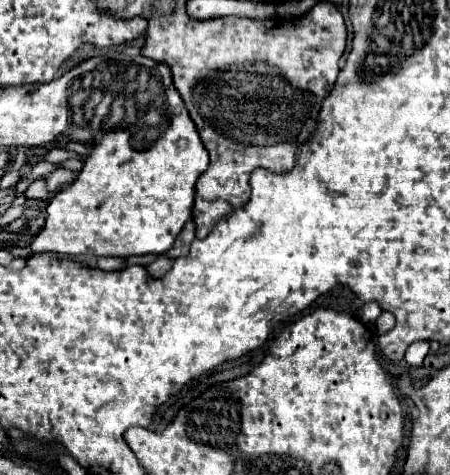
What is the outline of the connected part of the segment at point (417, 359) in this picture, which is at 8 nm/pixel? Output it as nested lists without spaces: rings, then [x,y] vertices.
[[[415,341],[415,343],[407,349],[407,353],[405,353],[405,361],[407,361],[409,365],[421,365],[427,353],[429,353],[429,343],[427,343],[427,341]]]

